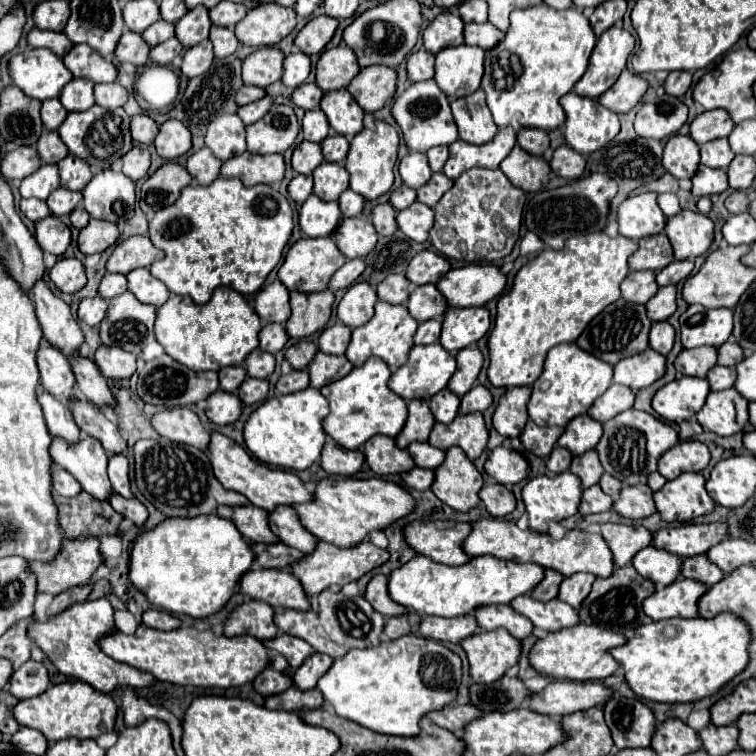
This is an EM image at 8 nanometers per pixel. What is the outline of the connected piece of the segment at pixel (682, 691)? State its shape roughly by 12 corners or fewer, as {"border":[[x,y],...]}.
{"border":[[734,614],[670,618],[612,648],[636,696],[696,702],[750,660]]}

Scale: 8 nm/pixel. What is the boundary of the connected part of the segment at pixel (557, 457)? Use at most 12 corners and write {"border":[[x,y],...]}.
{"border":[[556,446],[546,462],[554,474],[566,472],[572,462],[568,450]]}

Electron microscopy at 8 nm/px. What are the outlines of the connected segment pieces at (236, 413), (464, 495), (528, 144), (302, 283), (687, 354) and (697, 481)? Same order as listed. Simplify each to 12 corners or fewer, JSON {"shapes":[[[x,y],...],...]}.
{"shapes":[[[216,390],[206,398],[206,416],[214,424],[232,424],[242,402]],[[462,448],[446,450],[430,486],[458,512],[478,506],[482,474]],[[520,128],[520,148],[544,154],[550,146],[546,130]],[[296,240],[278,270],[288,290],[320,292],[346,262],[334,240]],[[716,348],[682,350],[674,366],[684,376],[704,378],[716,366]],[[682,474],[656,494],[666,522],[710,514],[702,474]]]}

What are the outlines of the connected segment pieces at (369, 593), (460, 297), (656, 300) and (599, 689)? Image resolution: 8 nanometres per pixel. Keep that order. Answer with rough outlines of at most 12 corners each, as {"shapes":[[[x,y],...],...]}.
{"shapes":[[[388,578],[370,580],[364,598],[382,616],[402,616],[408,608],[388,594]],[[468,264],[436,282],[448,306],[484,306],[502,294],[494,264]],[[676,286],[660,288],[646,304],[652,322],[676,310]],[[552,682],[530,710],[566,716],[606,704],[600,682]]]}

